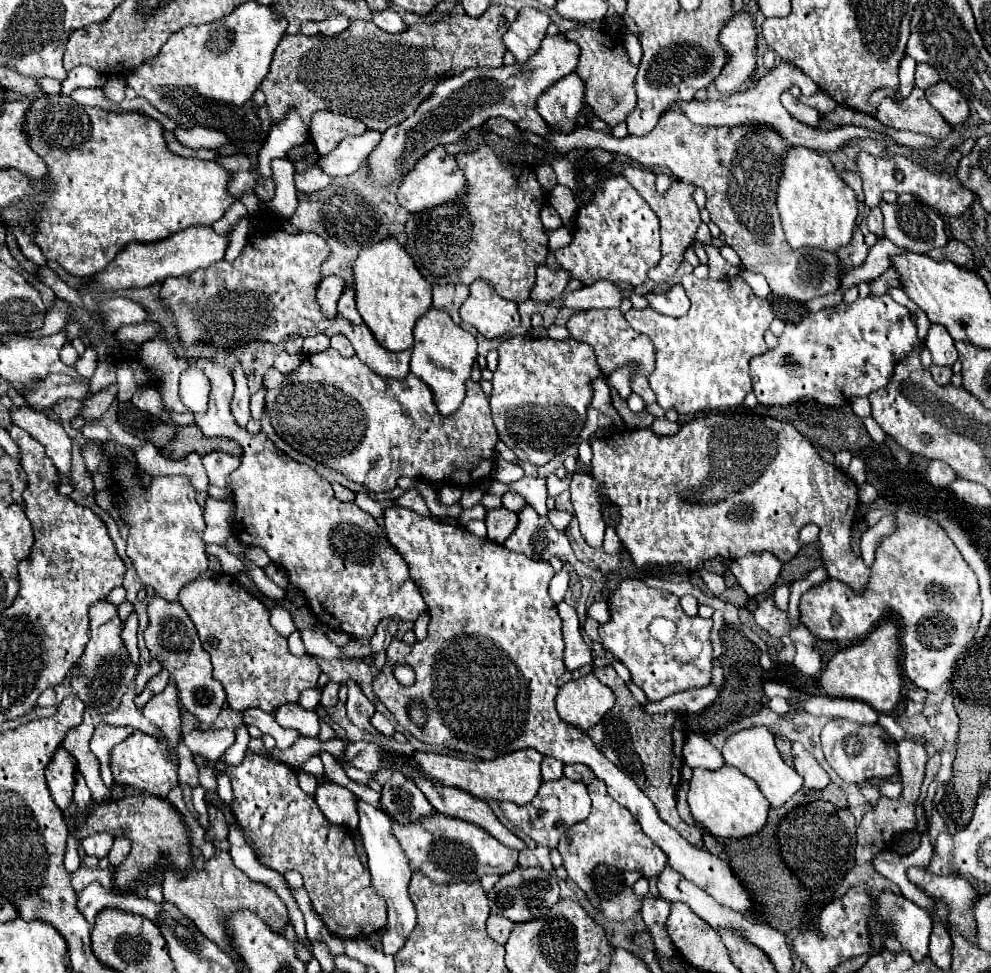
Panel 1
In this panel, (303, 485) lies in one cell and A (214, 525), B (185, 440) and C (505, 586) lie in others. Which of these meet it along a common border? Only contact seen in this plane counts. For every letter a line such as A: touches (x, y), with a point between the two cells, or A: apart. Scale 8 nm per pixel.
A: touches (234, 514)
B: touches (220, 436)
C: touches (406, 564)

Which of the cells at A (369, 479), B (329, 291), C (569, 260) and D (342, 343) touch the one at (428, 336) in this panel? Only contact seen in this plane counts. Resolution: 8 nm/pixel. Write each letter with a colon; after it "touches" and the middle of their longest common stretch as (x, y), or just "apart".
A: touches (432, 395)
B: apart
C: apart
D: apart

